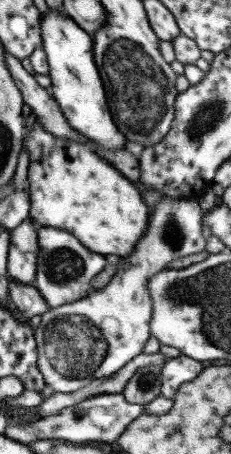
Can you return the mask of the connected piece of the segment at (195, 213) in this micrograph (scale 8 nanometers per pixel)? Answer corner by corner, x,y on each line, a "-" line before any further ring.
198,199
159,200
149,208
150,220
146,232
141,236
141,241
137,241
135,251
123,259
126,263
118,267
118,272
115,272
103,289
93,290
77,301
42,313
41,322
34,330
38,368
44,375
45,385
51,387
55,393
73,393
87,387
91,381
95,381
94,379
111,377
134,357
137,357
150,337
153,306
148,279
169,269
167,264
175,259
205,251
204,223

